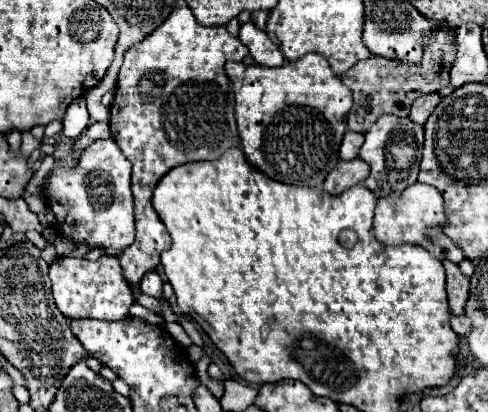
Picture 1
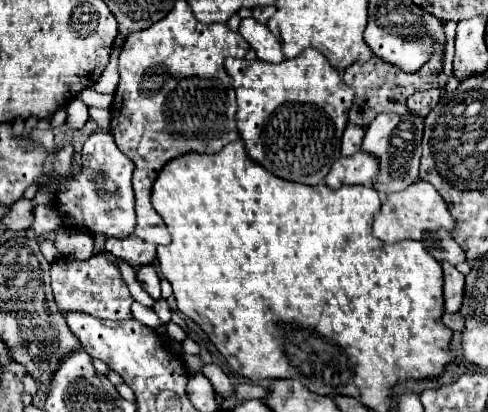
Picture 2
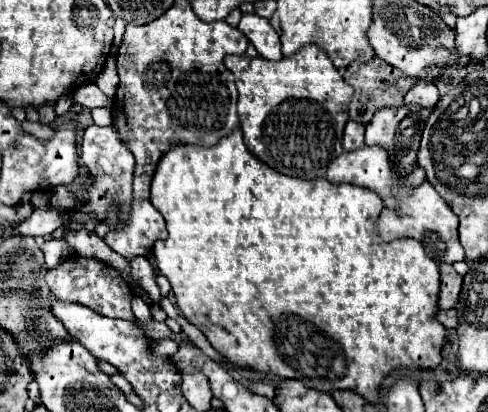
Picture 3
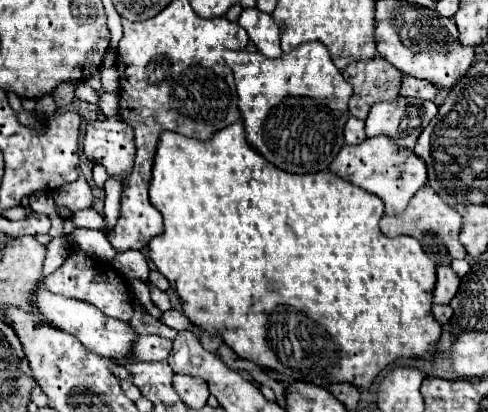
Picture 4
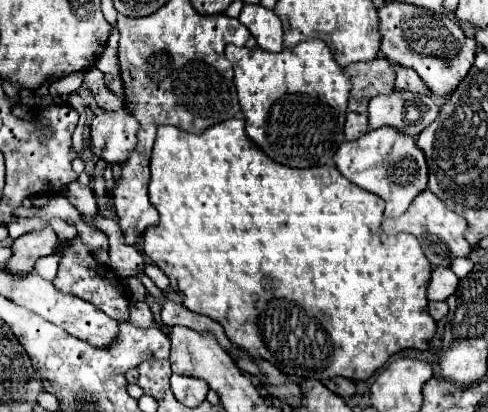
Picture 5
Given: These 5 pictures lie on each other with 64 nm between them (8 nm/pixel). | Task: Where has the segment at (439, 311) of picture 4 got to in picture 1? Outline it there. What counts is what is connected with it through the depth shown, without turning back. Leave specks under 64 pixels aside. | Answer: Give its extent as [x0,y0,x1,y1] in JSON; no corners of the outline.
[450,316,470,336]

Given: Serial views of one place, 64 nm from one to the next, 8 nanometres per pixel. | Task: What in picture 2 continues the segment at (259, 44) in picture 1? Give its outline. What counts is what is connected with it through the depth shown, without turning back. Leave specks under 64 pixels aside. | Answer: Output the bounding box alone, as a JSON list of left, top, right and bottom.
[240,18,284,64]

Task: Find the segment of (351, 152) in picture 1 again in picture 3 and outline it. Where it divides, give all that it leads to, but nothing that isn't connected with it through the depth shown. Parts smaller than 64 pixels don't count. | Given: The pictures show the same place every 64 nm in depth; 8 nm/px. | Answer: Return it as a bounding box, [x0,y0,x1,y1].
[344,120,364,150]

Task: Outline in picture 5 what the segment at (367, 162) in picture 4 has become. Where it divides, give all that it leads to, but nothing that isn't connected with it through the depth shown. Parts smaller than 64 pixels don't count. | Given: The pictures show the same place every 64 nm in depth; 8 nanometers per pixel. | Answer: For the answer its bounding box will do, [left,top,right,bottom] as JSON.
[334,126,428,218]

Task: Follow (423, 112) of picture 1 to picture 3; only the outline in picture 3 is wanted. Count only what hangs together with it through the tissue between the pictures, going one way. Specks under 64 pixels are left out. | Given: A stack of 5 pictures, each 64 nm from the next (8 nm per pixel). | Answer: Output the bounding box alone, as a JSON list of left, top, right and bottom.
[404,80,440,106]

